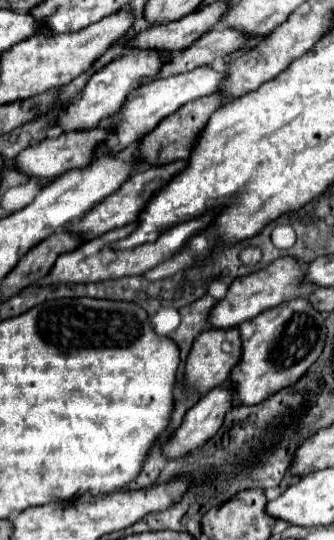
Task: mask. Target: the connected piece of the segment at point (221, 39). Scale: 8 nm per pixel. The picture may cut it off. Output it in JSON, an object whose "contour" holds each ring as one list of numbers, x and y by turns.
{"contour":[[213,28,203,38,195,40,189,48,171,54,171,64,163,66,157,78,167,78,175,74,189,72,197,66,211,66,213,60,223,60,245,44,245,36,233,28]]}

